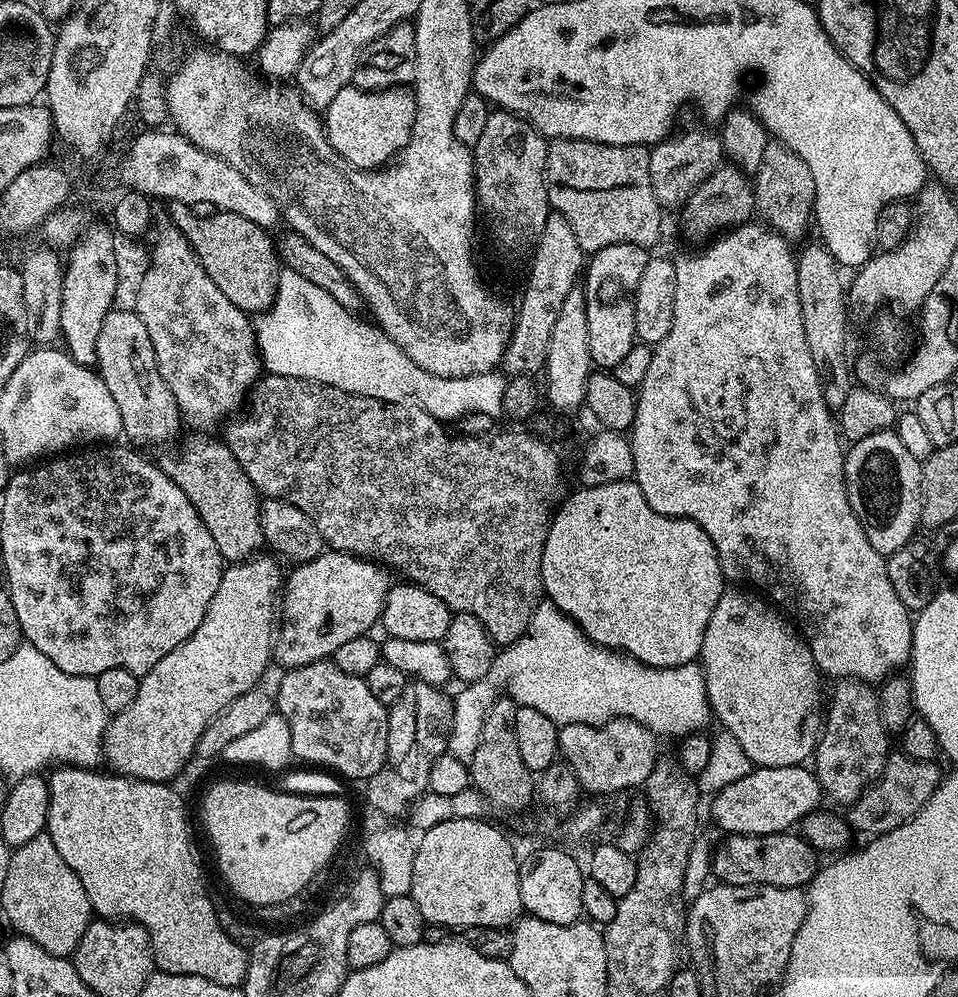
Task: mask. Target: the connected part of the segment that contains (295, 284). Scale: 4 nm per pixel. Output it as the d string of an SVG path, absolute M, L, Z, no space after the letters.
M284 268L278 278L278 290L271 308L254 324L263 371L273 376L329 384L366 398L416 404L441 422L458 422L472 414L496 418L503 413L502 394L506 394L508 380L499 371L462 378L430 374L422 370L422 366L410 362L391 338L371 323L363 324L356 318L338 306L322 286L314 286L314 282L302 278L302 274Z

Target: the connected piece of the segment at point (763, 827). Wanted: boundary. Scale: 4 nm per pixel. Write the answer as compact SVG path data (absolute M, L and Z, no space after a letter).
M804 764L753 767L752 771L746 774L746 778L727 781L721 788L724 789L712 800L712 820L721 828L721 833L730 836L765 836L795 829L800 821L821 807L820 800L822 801L822 789L816 773Z

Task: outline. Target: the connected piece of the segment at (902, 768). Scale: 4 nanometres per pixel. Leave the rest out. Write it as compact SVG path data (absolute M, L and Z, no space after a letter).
M896 750L889 755L882 774L847 809L846 819L853 833L865 832L865 837L881 836L902 826L911 816L918 814L922 806L934 794L942 779L939 763L931 760L911 760Z

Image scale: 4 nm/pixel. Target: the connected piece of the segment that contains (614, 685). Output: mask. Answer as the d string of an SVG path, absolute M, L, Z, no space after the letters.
M541 599L540 604L534 610L534 614L530 618L530 622L526 626L526 630L508 647L497 651L496 657L492 660L490 670L484 675L483 680L475 680L472 684L464 684L461 687L460 693L455 693L452 701L452 729L448 735L448 750L454 758L470 762L474 758L474 750L478 750L478 742L482 738L482 722L486 718L486 714L490 710L490 706L494 706L494 702L499 700L501 695L507 693L517 705L525 708L533 708L542 714L546 714L546 718L550 718L558 726L566 724L604 724L608 720L615 720L617 716L638 722L642 726L646 726L653 734L664 736L677 736L683 738L693 732L698 732L707 729L708 719L713 719L714 713L712 707L708 704L708 695L706 694L706 682L704 681L704 669L700 667L699 663L693 662L690 664L683 664L677 668L651 668L642 662L638 662L633 656L622 652L617 652L611 648L600 648L596 643L588 637L588 635L576 625L574 621L562 610L558 610L558 606L554 606L551 600Z

